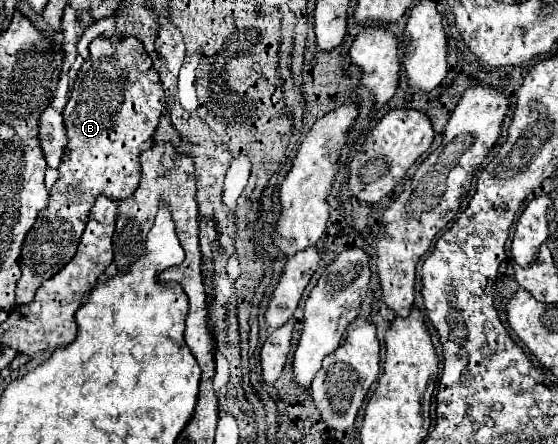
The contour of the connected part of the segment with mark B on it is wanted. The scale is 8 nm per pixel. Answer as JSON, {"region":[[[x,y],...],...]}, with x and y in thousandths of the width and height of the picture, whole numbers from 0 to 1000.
{"region":[[[179,79],[161,97],[161,133],[147,142],[140,173],[125,205],[125,227],[115,245],[115,282],[125,309],[122,349],[115,349],[115,363],[104,381],[108,399],[90,430],[86,466],[72,475],[65,507],[54,516],[39,552],[39,579],[36,579],[39,628],[32,633],[32,646],[29,646],[32,687],[54,682],[68,646],[82,628],[97,624],[133,579],[140,543],[158,498],[158,480],[176,439],[190,439],[201,453],[215,453],[215,448],[233,444],[244,430],[251,412],[251,345],[269,318],[269,309],[276,304],[276,291],[283,286],[294,227],[297,218],[294,218],[287,173],[280,155],[272,151],[272,133],[265,128],[251,88],[222,83],[211,92],[197,92],[194,83]]]}

